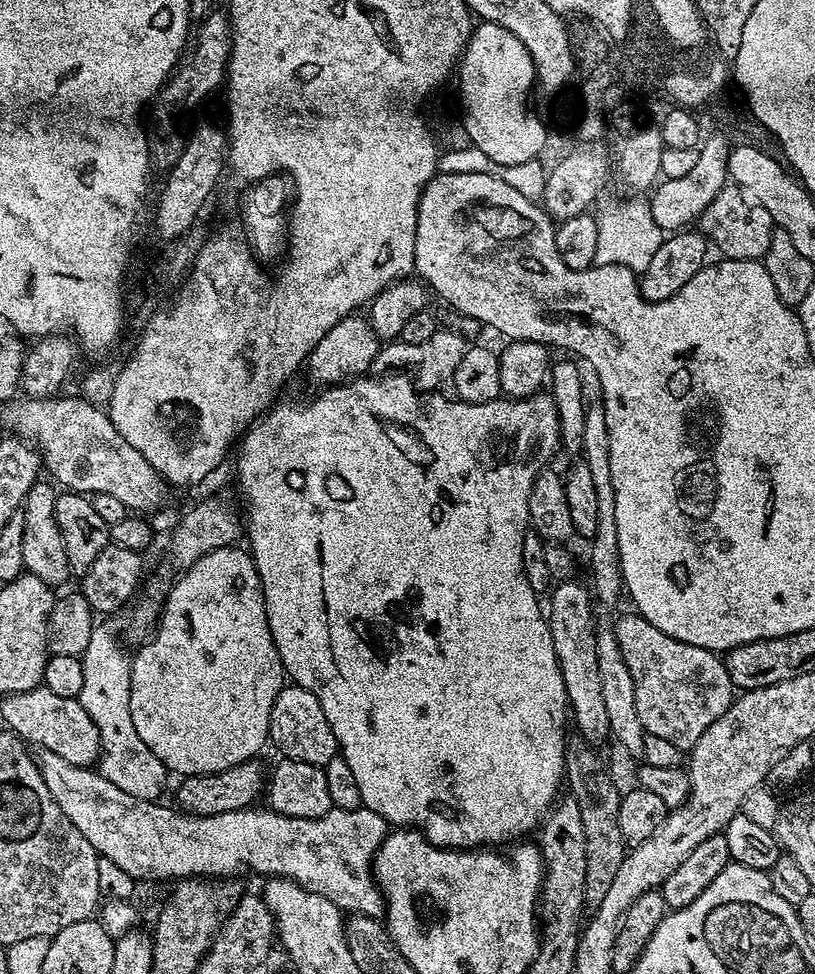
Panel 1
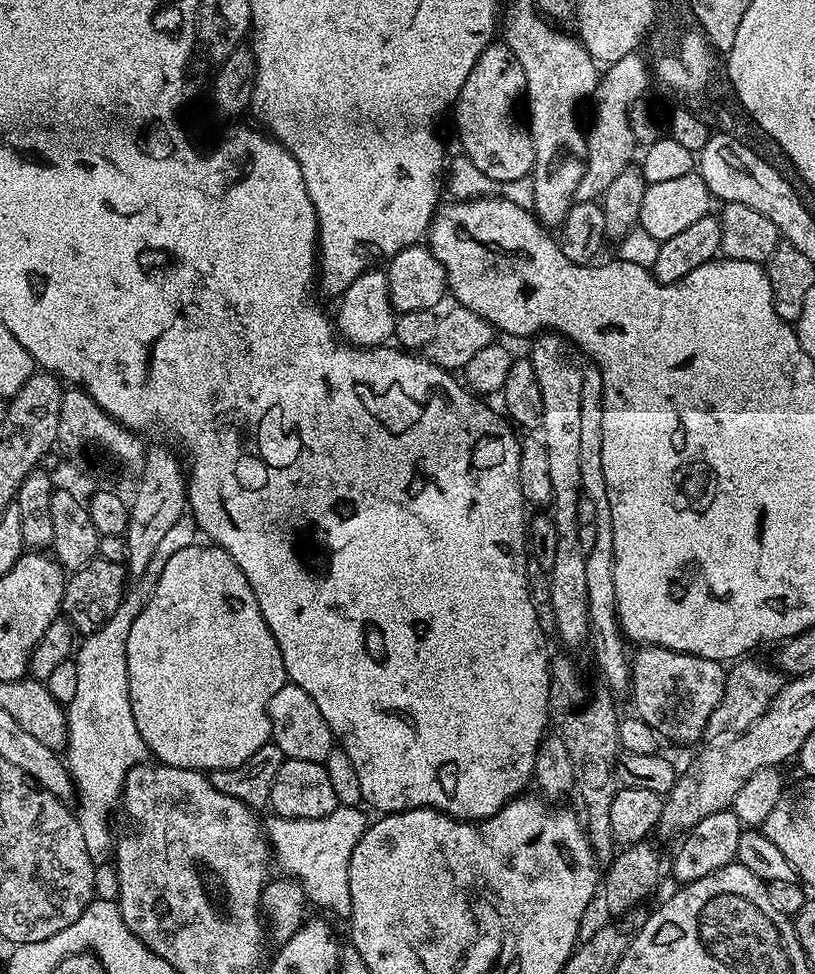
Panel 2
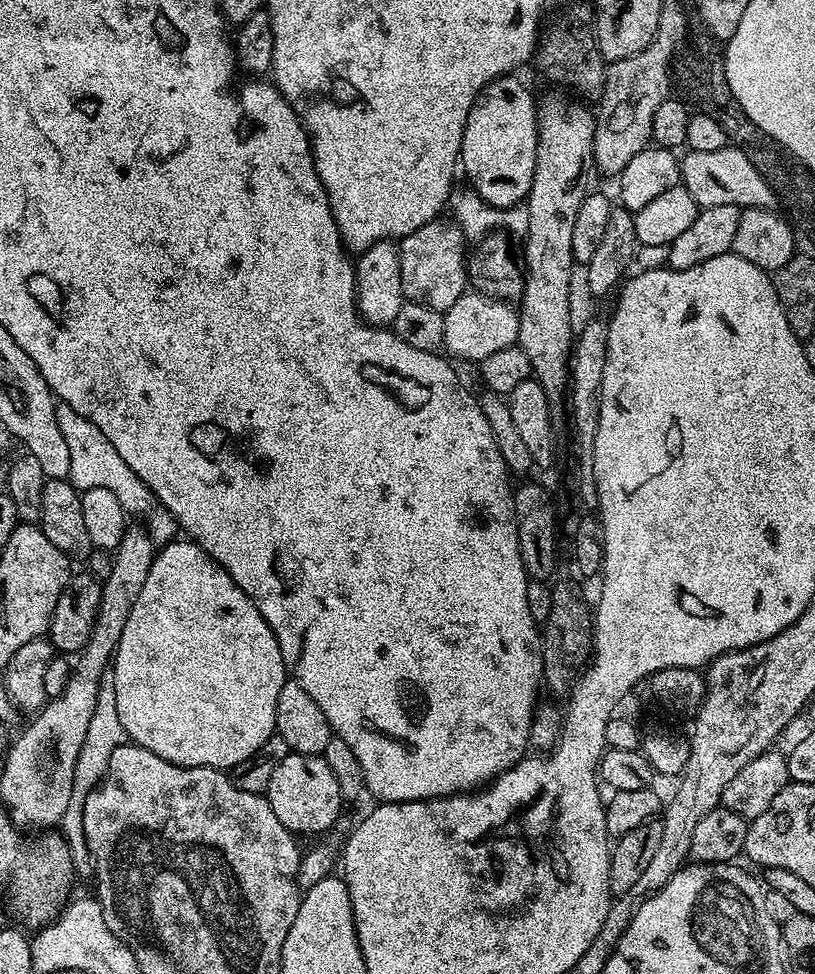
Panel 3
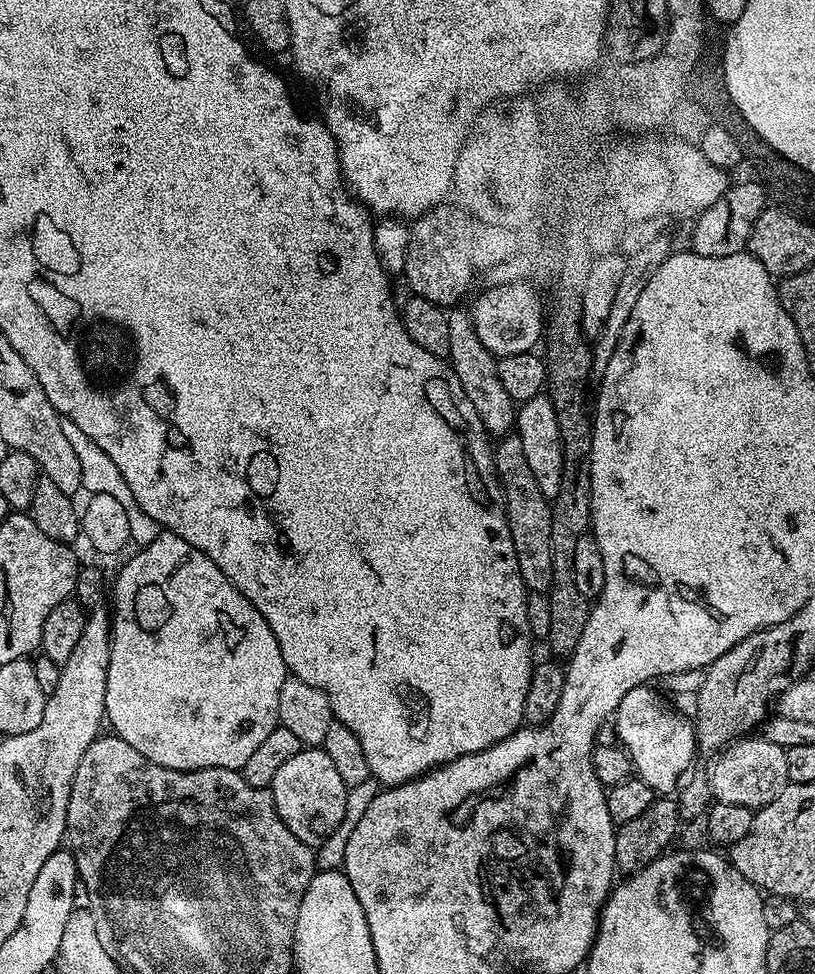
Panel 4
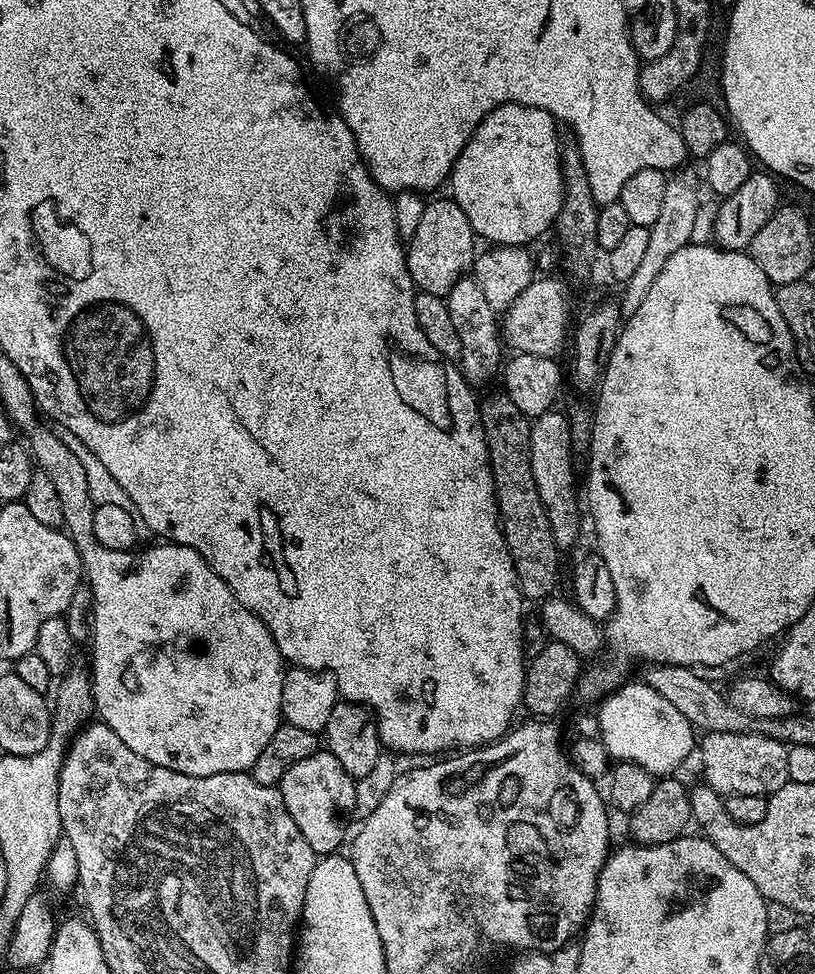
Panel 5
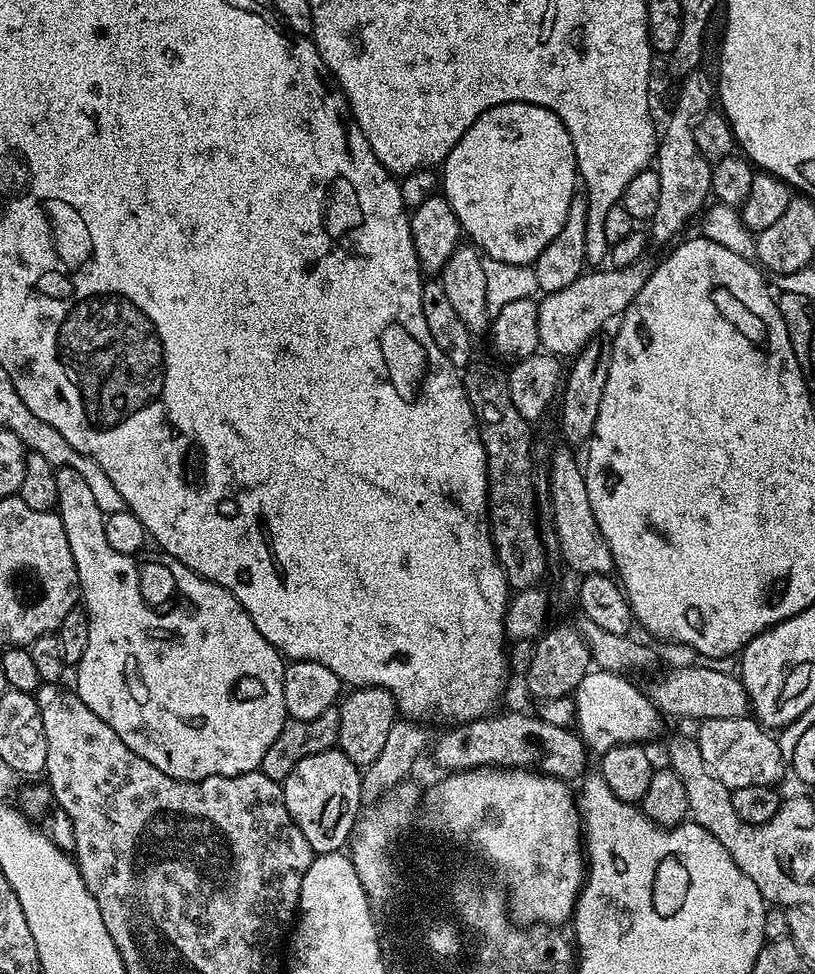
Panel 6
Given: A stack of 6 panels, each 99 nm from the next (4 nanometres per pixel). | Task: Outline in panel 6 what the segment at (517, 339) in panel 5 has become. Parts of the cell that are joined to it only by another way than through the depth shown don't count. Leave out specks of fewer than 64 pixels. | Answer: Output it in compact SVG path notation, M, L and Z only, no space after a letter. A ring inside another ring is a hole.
M641 258L625 268L604 266L599 270L588 270L565 289L547 293L544 301L539 301L537 310L539 347L557 358L571 358L579 354L586 342L599 333L596 331L603 324L611 325L624 315L630 302L634 302L638 290L646 286L648 275L653 270L653 265L646 261Z

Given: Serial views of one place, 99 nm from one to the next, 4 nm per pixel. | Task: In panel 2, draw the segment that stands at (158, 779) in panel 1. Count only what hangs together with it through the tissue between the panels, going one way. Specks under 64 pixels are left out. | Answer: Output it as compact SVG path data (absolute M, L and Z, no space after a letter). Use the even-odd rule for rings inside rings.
M191 515L180 517L170 530L166 530L166 538L162 538L162 546L154 550L154 558L150 566L146 566L143 576L139 577L136 592L125 591L124 601L114 610L114 614L96 632L83 637L74 652L78 666L78 691L74 702L66 706L68 717L68 743L66 745L66 763L72 775L75 791L80 796L80 805L75 805L74 815L82 827L82 838L85 839L86 852L92 863L102 866L111 859L114 850L114 835L108 826L108 810L121 799L124 780L128 771L149 759L150 753L146 742L142 742L142 734L138 734L138 726L134 722L134 714L130 706L130 690L128 689L128 671L126 670L126 638L130 638L130 626L134 626L134 618L146 606L149 594L154 590L158 578L162 574L162 566L178 554L178 550L186 550L197 543L198 529Z

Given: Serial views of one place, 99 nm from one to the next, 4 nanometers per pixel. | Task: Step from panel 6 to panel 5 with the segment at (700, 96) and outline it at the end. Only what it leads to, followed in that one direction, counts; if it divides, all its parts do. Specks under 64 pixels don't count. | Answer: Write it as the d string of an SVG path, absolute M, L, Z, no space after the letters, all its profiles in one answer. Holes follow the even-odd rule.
M682 172L671 175L667 179L660 213L645 235L642 259L634 271L634 275L624 282L624 294L619 296L617 301L621 321L626 322L634 316L635 311L642 306L647 291L653 286L655 279L658 278L658 274L662 272L662 268L666 266L671 255L676 254L678 250L690 243L696 210L701 201L698 188L690 175Z

